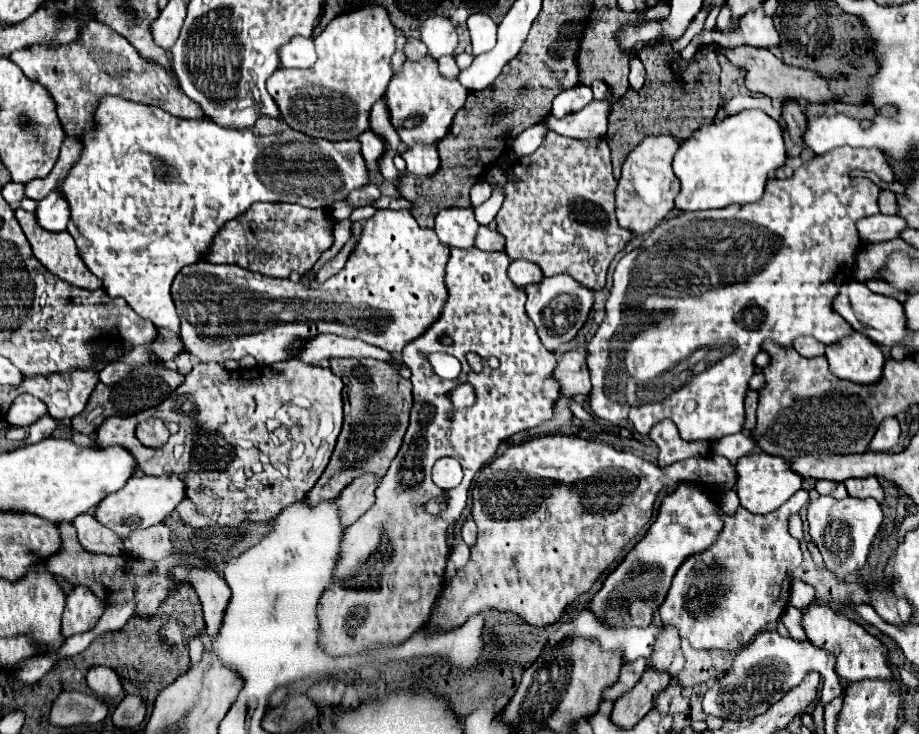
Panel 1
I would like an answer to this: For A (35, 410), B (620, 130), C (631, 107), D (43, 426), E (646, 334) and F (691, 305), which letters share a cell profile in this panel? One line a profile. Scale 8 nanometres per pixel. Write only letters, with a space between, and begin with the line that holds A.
A
B C
D
E F

